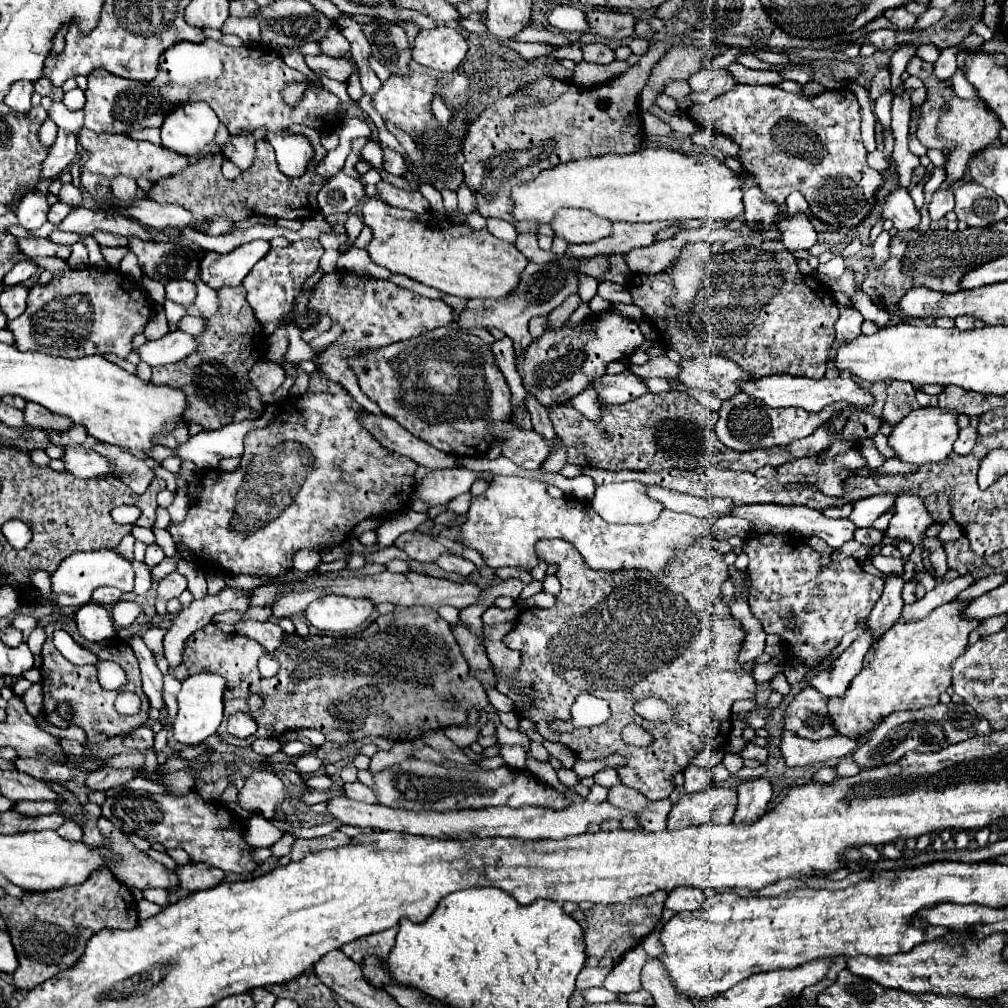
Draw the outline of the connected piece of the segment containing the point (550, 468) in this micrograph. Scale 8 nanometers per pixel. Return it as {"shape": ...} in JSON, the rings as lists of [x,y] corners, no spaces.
{"shape":[[[558,436],[554,440],[554,450],[550,452],[548,460],[542,464],[542,472],[560,472],[564,468],[564,464],[568,464],[566,462],[566,446],[564,446],[562,438]]]}

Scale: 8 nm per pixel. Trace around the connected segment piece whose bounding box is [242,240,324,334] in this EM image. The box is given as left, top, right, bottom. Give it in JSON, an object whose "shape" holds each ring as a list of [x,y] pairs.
{"shape":[[[300,240],[292,242],[286,248],[272,248],[244,278],[244,288],[248,292],[248,304],[252,306],[258,322],[262,324],[264,334],[272,334],[278,328],[278,322],[292,310],[294,296],[300,292],[308,276],[318,268],[318,260],[324,248],[318,240]]]}

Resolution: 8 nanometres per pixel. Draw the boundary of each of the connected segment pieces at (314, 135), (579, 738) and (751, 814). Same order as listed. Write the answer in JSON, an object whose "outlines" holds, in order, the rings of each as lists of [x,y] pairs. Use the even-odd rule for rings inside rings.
{"outlines":[[[[302,126],[302,130],[304,130],[302,136],[306,136],[308,142],[316,148],[316,156],[312,158],[312,162],[308,164],[306,172],[300,178],[290,178],[290,176],[282,174],[278,170],[272,146],[266,140],[258,140],[254,166],[250,170],[242,172],[240,178],[236,178],[232,182],[226,180],[220,172],[222,154],[214,154],[214,156],[202,158],[200,162],[194,162],[190,166],[190,170],[184,170],[182,174],[170,176],[170,178],[154,184],[150,198],[156,202],[182,204],[184,208],[188,208],[194,214],[194,218],[214,218],[216,214],[230,214],[230,218],[234,218],[234,220],[244,220],[252,214],[262,214],[262,216],[272,216],[272,218],[300,218],[300,220],[304,220],[304,218],[318,212],[316,192],[324,186],[326,180],[316,176],[314,164],[318,162],[318,158],[320,160],[324,158],[326,150],[320,146],[320,134],[316,130],[308,130],[306,126]]],[[[566,540],[540,542],[538,558],[548,566],[556,566],[556,576],[562,584],[562,590],[556,596],[558,604],[550,610],[528,608],[518,616],[514,630],[502,640],[508,648],[520,650],[522,654],[518,680],[522,682],[522,692],[526,696],[518,696],[516,690],[506,688],[502,680],[496,680],[496,688],[516,702],[518,714],[532,720],[546,740],[562,742],[574,752],[574,756],[582,760],[602,760],[612,754],[620,754],[626,760],[626,764],[618,768],[622,784],[640,790],[650,800],[668,798],[676,790],[672,774],[682,772],[702,750],[722,748],[722,744],[728,740],[732,726],[730,708],[734,700],[754,698],[756,694],[754,678],[748,676],[738,664],[744,632],[740,622],[732,618],[730,608],[722,600],[720,586],[728,578],[724,554],[714,548],[690,546],[690,550],[686,550],[686,554],[678,554],[678,558],[666,566],[658,578],[642,570],[622,570],[618,574],[586,570],[582,556]],[[582,692],[610,702],[612,718],[602,726],[578,728],[572,734],[556,734],[550,730],[546,724],[570,718],[570,708],[576,696]],[[648,694],[660,696],[662,700],[678,706],[678,722],[648,722],[640,718],[632,706],[638,698]],[[628,724],[642,726],[646,732],[650,732],[652,744],[646,748],[626,744],[622,740],[622,730]]],[[[766,778],[746,780],[738,786],[738,808],[734,814],[736,824],[754,824],[770,810],[772,788]]]]}

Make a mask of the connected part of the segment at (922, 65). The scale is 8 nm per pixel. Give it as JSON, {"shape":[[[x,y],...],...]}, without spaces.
{"shape":[[[912,56],[908,62],[908,72],[924,82],[928,86],[930,98],[926,100],[922,108],[922,118],[918,122],[918,140],[926,148],[936,148],[936,150],[946,150],[948,152],[948,162],[946,162],[947,178],[940,185],[940,190],[950,190],[952,182],[962,178],[966,172],[968,162],[984,150],[988,144],[992,144],[998,138],[1000,122],[994,114],[986,110],[986,106],[980,100],[962,100],[954,94],[952,86],[934,78],[932,76],[932,64],[924,62],[920,56]]]}

